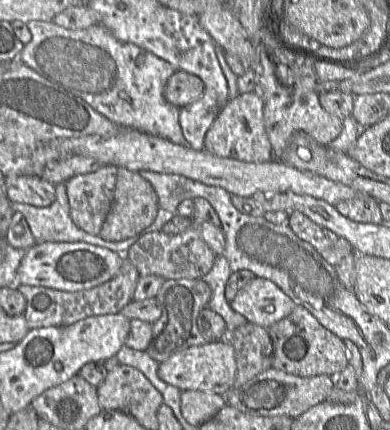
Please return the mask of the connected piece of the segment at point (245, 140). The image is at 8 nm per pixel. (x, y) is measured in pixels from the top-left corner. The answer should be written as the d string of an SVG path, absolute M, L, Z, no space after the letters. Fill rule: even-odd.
M258 91L239 94L228 101L206 133L204 150L219 157L246 162L273 159L272 146L264 126L263 99Z

